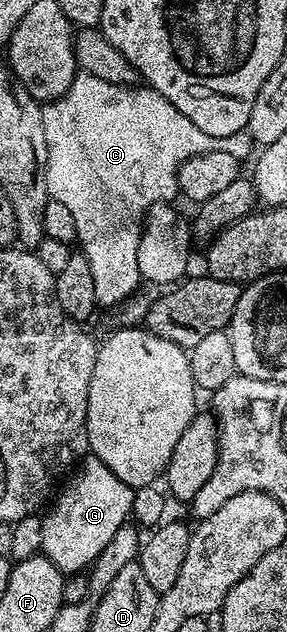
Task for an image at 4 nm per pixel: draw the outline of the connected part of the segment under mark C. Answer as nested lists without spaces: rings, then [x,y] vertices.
[[[85,73],[75,75],[72,85],[59,99],[47,102],[42,108],[44,141],[48,145],[46,184],[52,199],[60,201],[72,213],[76,221],[76,240],[80,253],[88,261],[92,282],[96,288],[98,307],[113,309],[131,294],[131,275],[137,272],[136,253],[140,245],[143,222],[151,209],[157,208],[165,199],[179,194],[178,170],[188,157],[200,153],[227,151],[245,157],[252,148],[249,134],[232,137],[208,137],[188,117],[172,105],[160,93],[145,85],[127,85],[104,81]]]

